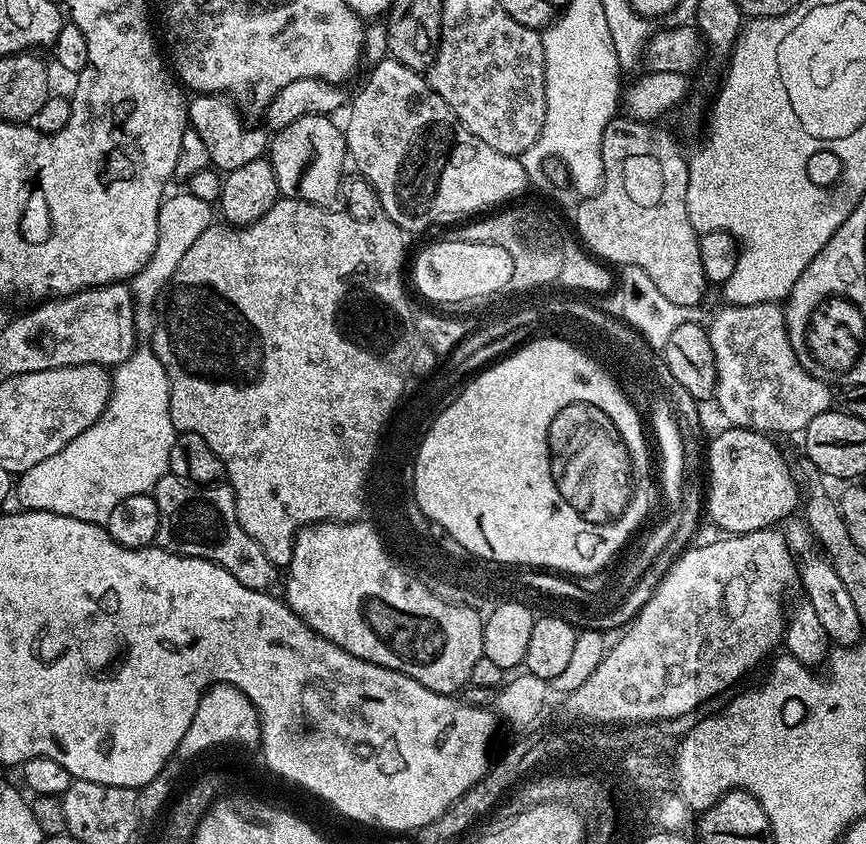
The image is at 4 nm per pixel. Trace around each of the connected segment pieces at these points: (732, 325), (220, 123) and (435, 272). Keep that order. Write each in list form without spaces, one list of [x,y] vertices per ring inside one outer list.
[[[779,303],[775,304],[750,304],[748,306],[738,306],[737,304],[728,304],[724,309],[713,318],[712,324],[707,325],[708,337],[710,338],[710,350],[714,350],[714,366],[716,367],[716,390],[714,393],[714,404],[720,407],[722,415],[728,419],[729,425],[737,428],[754,428],[758,432],[765,434],[777,434],[776,432],[796,432],[803,433],[806,426],[810,426],[810,422],[814,422],[814,418],[818,418],[818,414],[829,411],[833,407],[832,392],[829,381],[821,378],[819,375],[808,372],[802,366],[802,362],[798,362],[798,358],[794,354],[794,350],[790,346],[790,338],[786,330],[784,322],[784,310]]]
[[[202,92],[193,95],[188,100],[188,123],[200,135],[202,143],[206,145],[206,151],[210,154],[211,167],[224,174],[238,170],[238,166],[246,166],[246,162],[254,162],[261,159],[270,147],[269,133],[263,127],[260,127],[261,129],[251,128],[248,125],[251,123],[245,119],[240,109],[228,97],[221,96],[219,92]]]
[[[447,238],[422,249],[416,261],[410,264],[411,283],[413,280],[417,290],[436,304],[460,304],[463,300],[476,300],[479,296],[495,297],[496,291],[509,281],[512,273],[514,262],[506,249],[494,244],[450,241]]]

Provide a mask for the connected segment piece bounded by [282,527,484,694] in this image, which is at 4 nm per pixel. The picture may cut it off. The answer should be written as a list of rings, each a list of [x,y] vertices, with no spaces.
[[[312,528],[304,532],[297,544],[295,556],[286,569],[288,581],[284,584],[283,599],[322,638],[342,646],[354,658],[398,670],[435,692],[456,694],[472,679],[472,667],[484,656],[482,634],[484,622],[474,608],[458,605],[450,608],[433,600],[424,588],[411,583],[389,565],[376,536],[368,528]]]

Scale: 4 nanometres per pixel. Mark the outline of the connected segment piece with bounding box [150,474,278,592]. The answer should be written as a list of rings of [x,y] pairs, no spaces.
[[[174,475],[163,476],[152,489],[152,497],[158,502],[158,534],[155,543],[161,548],[179,550],[185,556],[197,556],[220,564],[242,586],[263,592],[271,589],[276,580],[276,565],[262,554],[262,546],[242,530],[236,521],[236,494],[227,483],[202,485],[190,484]]]

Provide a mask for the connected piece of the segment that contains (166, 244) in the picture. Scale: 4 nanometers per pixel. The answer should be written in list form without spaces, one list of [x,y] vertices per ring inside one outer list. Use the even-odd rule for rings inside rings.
[[[186,190],[174,192],[165,195],[160,202],[158,242],[154,246],[154,254],[150,254],[150,262],[146,262],[146,266],[142,266],[142,270],[130,281],[133,297],[156,296],[159,292],[161,295],[172,281],[174,270],[178,270],[178,262],[182,262],[186,250],[190,250],[190,246],[194,246],[194,241],[201,236],[202,230],[206,230],[214,222],[213,205],[202,202],[202,198],[194,198],[194,194]]]

